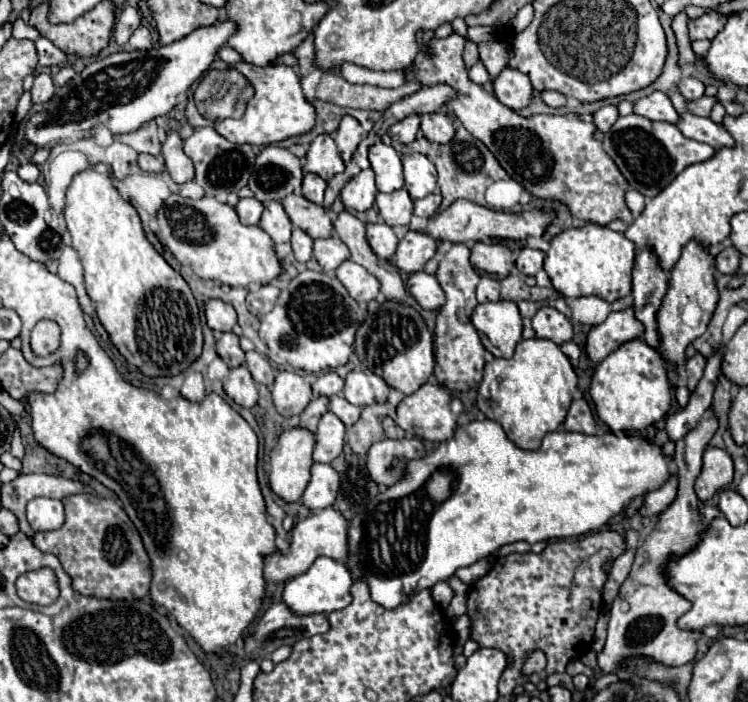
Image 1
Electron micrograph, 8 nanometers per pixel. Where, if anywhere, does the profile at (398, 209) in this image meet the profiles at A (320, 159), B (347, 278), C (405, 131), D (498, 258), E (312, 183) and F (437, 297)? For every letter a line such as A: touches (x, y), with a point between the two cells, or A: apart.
A: apart
B: apart
C: apart
D: apart
E: apart
F: apart

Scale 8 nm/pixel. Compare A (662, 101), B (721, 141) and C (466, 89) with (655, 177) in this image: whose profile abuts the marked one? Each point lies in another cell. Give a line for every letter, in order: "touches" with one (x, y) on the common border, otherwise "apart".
A: touches (654, 120)
B: touches (695, 139)
C: touches (615, 164)

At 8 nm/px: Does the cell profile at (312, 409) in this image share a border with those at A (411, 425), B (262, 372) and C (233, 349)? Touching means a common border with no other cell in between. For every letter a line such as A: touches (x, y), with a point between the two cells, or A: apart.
A: apart
B: apart
C: apart

